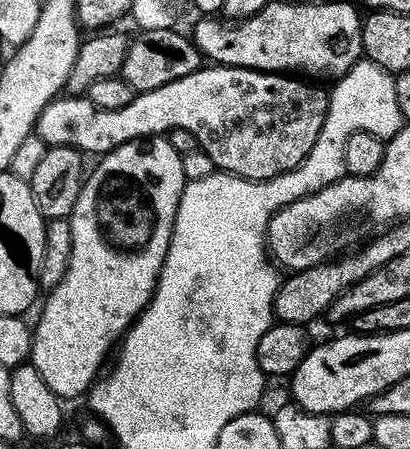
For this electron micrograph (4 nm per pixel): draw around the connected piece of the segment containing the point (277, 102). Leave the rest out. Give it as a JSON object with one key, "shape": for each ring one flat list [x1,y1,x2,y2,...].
{"shape":[[204,65,186,77,178,77,178,81,133,94,130,105,122,105,122,109,98,109,87,97,57,97,42,108,34,131,48,145,75,147,81,153,99,157,131,139,146,139,174,129,186,129,194,133,199,150,204,151,221,172,243,179,273,179,297,167,310,149,314,149,314,141,318,141,326,121,329,92,312,83,315,82,288,73]]}

